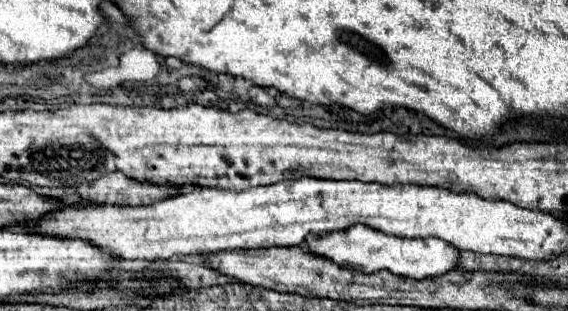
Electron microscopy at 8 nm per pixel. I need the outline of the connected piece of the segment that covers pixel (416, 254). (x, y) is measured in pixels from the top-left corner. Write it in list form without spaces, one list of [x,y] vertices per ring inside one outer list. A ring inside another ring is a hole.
[[[350,226],[350,230],[342,230],[342,234],[326,234],[326,238],[310,238],[306,242],[306,250],[310,254],[318,254],[320,258],[330,258],[338,266],[346,266],[350,270],[360,272],[378,272],[388,270],[406,278],[428,278],[446,274],[454,266],[458,266],[458,250],[440,238],[400,238],[392,234],[382,234],[378,230],[370,230],[370,226]]]

